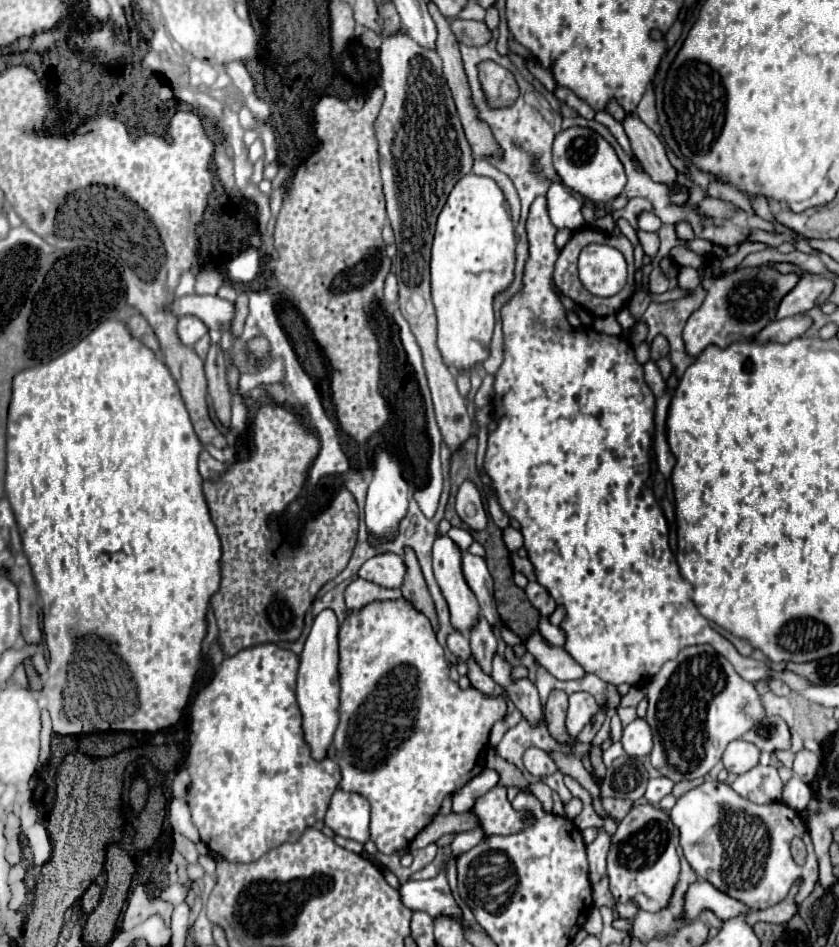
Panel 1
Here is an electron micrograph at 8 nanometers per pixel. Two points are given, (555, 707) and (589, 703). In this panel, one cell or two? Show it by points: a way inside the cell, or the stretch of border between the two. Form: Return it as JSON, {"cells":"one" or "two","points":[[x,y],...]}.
{"cells":"two","points":[[568,696],[565,727],[568,736],[570,737],[569,743]]}

